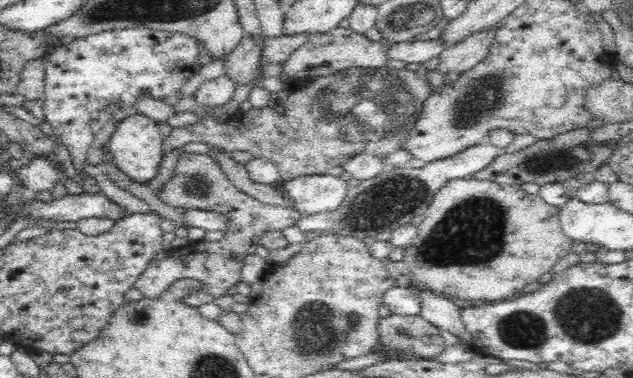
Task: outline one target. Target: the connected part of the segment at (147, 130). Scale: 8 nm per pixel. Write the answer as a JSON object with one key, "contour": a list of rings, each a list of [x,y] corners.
{"contour":[[[141,112],[133,113],[116,125],[117,129],[111,135],[111,141],[108,142],[111,154],[113,154],[113,162],[117,168],[123,170],[130,180],[137,183],[143,184],[153,179],[161,163],[163,139],[158,131],[158,124]]]}

